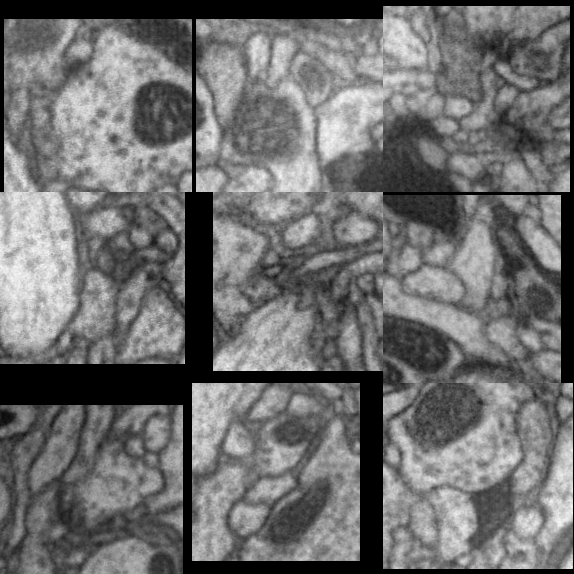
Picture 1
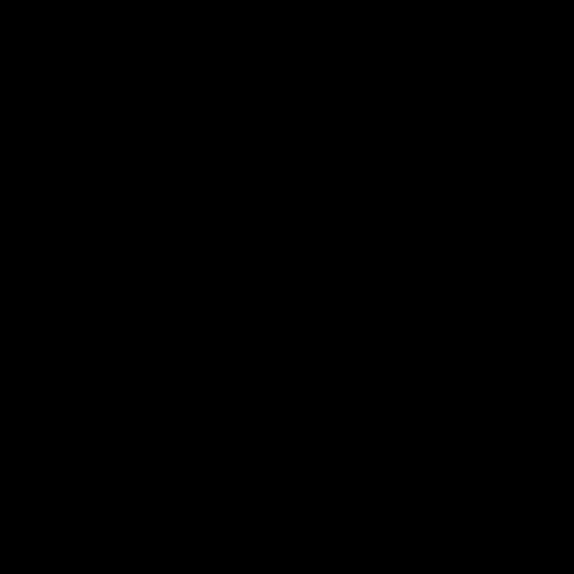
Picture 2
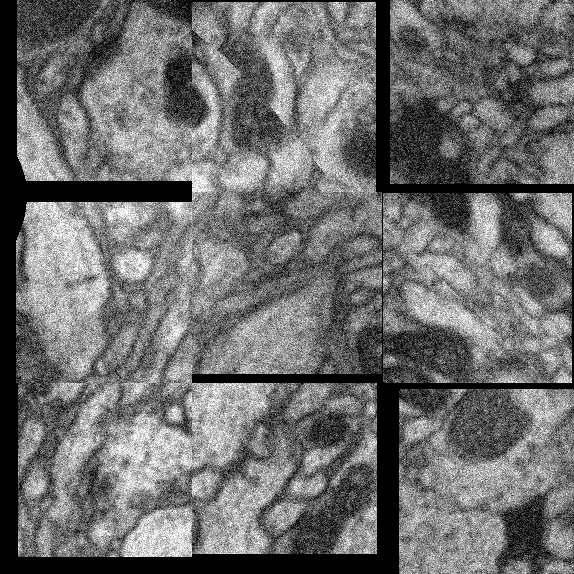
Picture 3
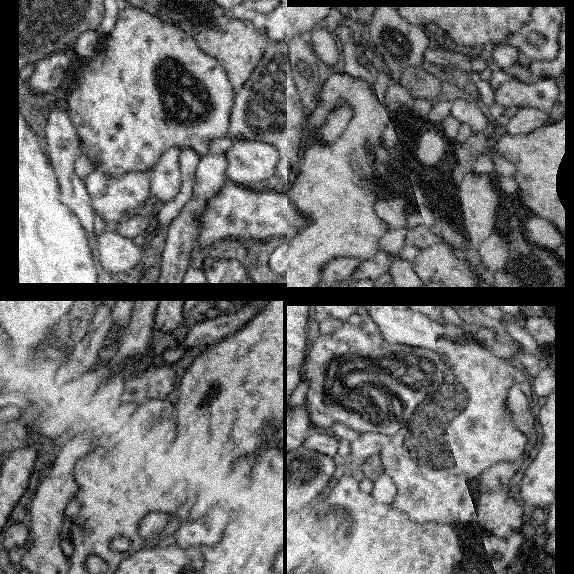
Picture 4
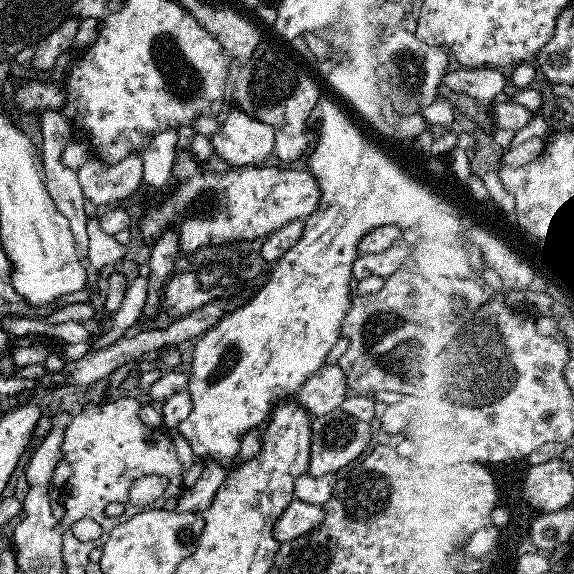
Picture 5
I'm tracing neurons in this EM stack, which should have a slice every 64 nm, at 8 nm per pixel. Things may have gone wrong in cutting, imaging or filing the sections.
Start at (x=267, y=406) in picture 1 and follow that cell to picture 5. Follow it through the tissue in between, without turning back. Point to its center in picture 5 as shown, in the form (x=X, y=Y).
(x=324, y=391)

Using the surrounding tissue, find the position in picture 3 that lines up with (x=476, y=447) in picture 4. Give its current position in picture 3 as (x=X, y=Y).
(x=539, y=471)

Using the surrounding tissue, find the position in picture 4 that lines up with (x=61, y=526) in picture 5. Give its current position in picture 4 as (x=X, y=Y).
(x=68, y=557)

